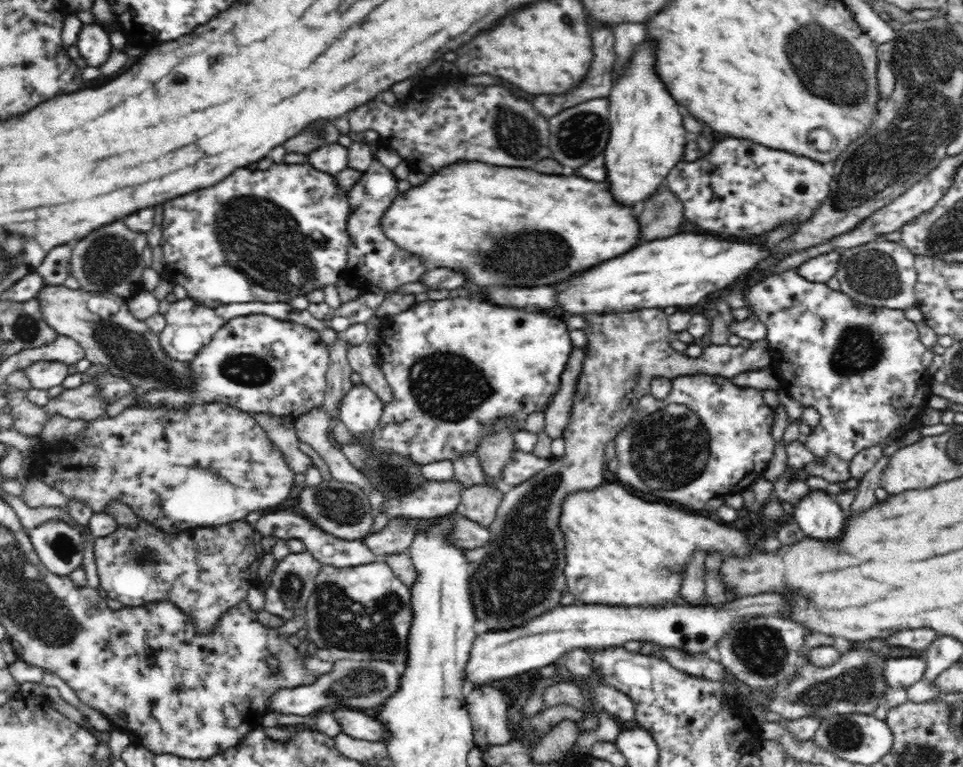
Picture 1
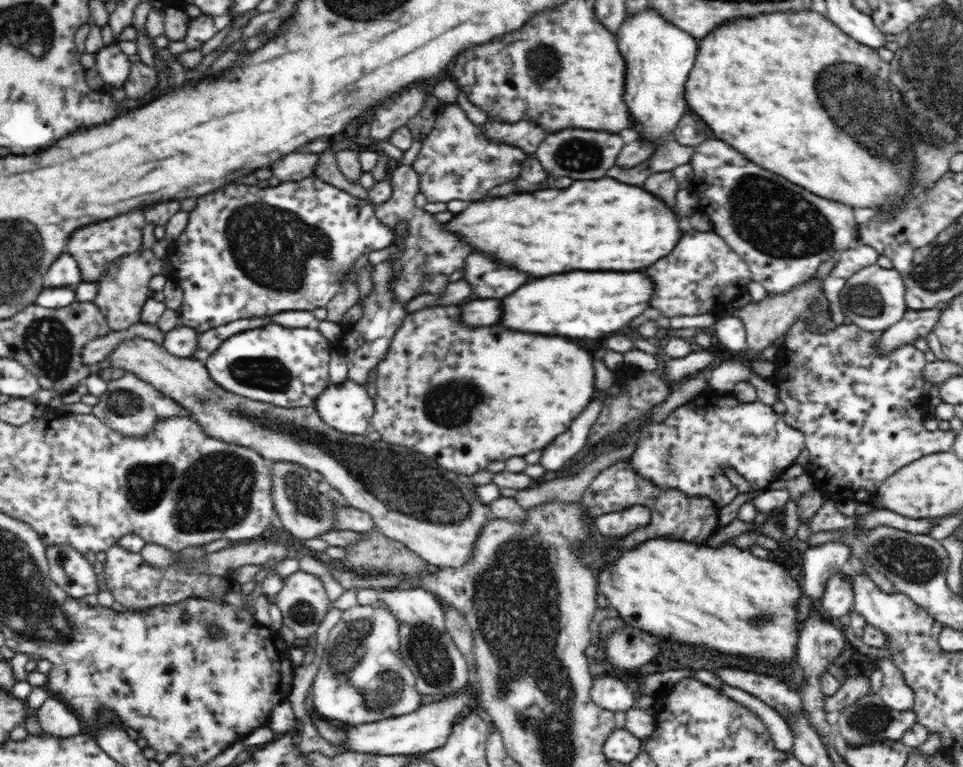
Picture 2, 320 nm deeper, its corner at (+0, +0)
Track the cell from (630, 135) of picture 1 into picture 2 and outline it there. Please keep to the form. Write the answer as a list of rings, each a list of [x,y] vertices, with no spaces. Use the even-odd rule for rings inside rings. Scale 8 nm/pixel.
[[[650,6],[639,13],[625,15],[615,36],[627,67],[624,100],[628,111],[632,112],[632,128],[640,138],[658,148],[664,140],[673,139],[673,131],[680,118],[688,112],[684,84],[696,62],[698,42],[691,34],[666,21]]]

